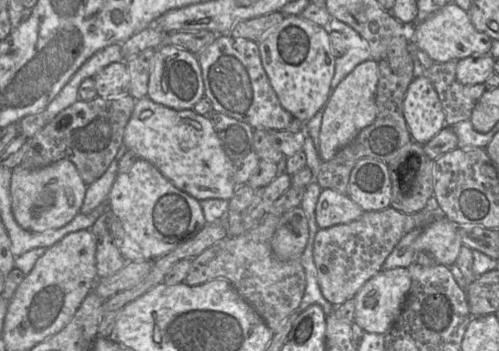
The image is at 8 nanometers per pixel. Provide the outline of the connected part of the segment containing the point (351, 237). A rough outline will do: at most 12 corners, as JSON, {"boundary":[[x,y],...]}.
{"boundary":[[389,206],[319,228],[313,259],[335,307],[383,270],[405,234],[440,207]]}

